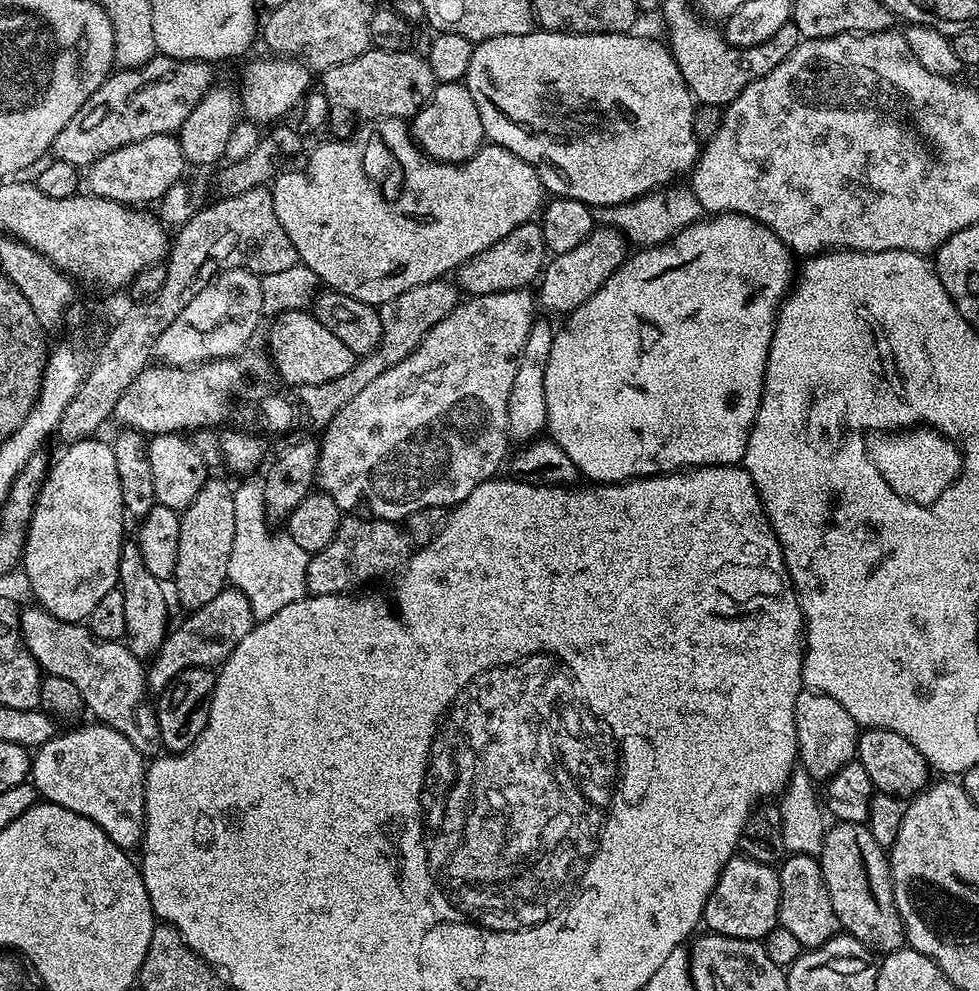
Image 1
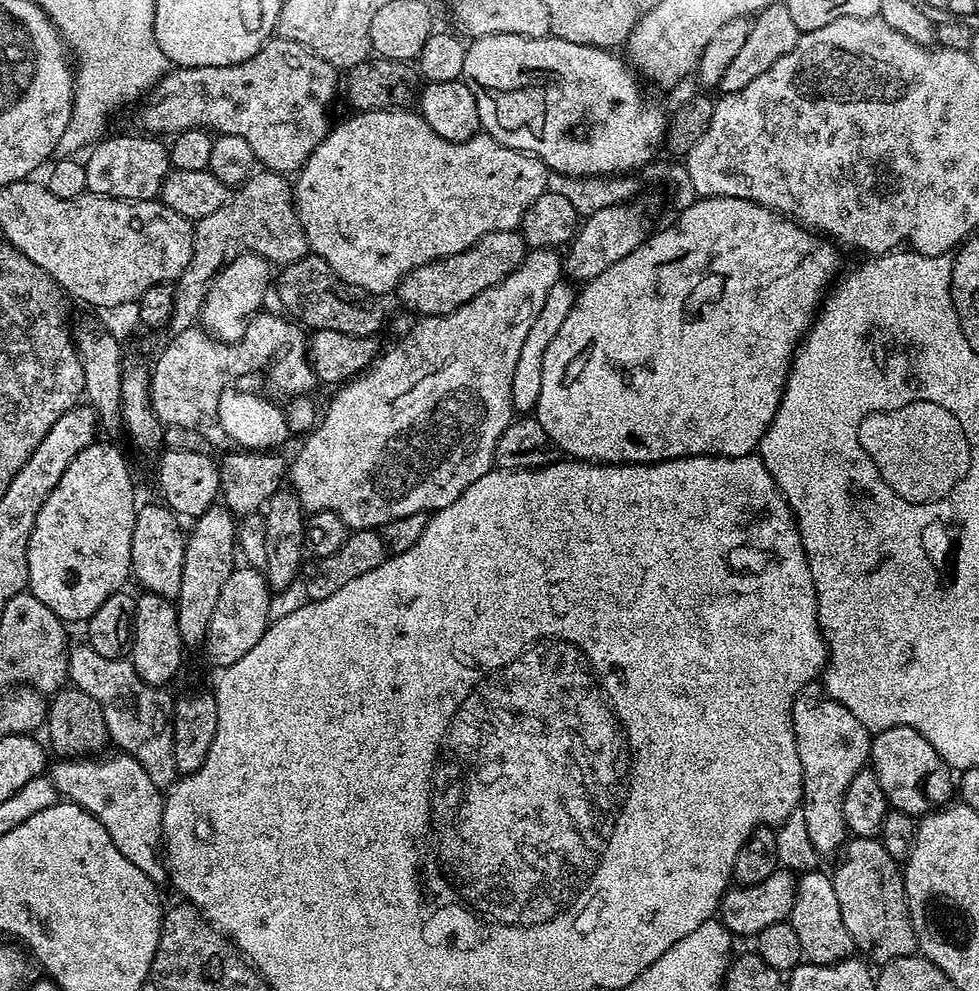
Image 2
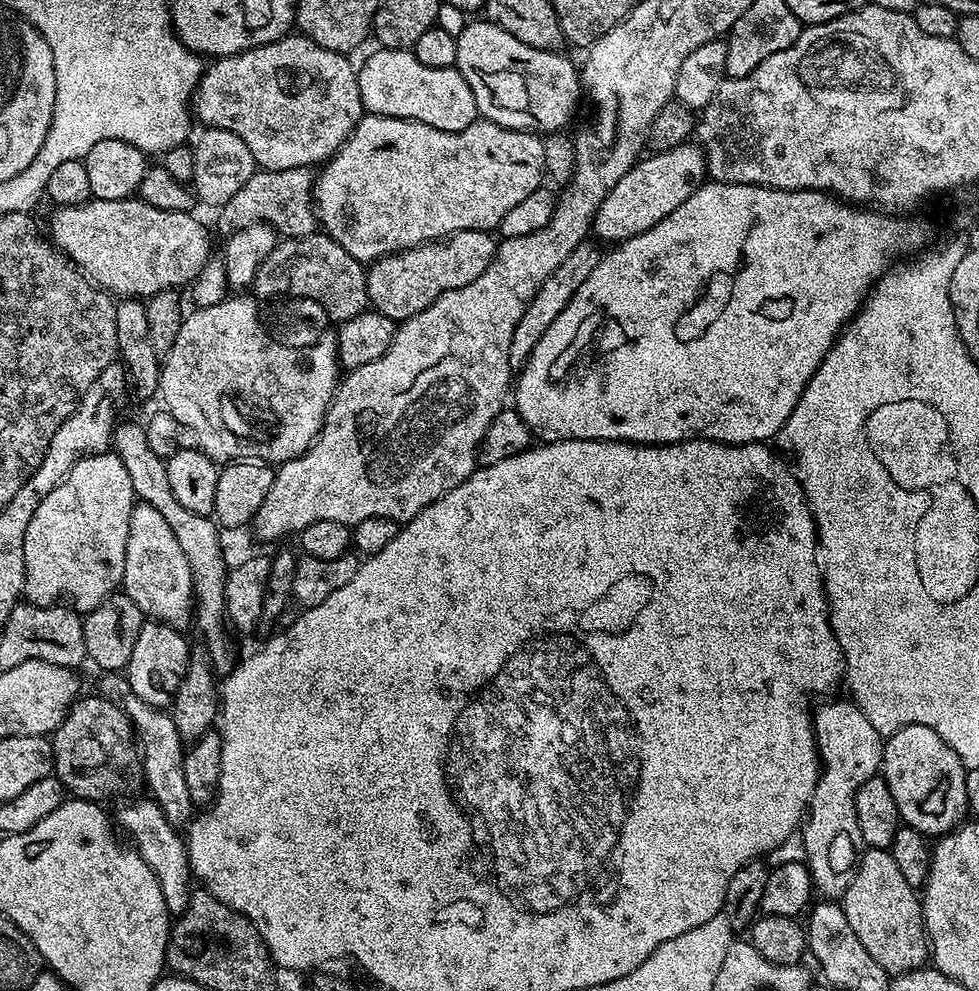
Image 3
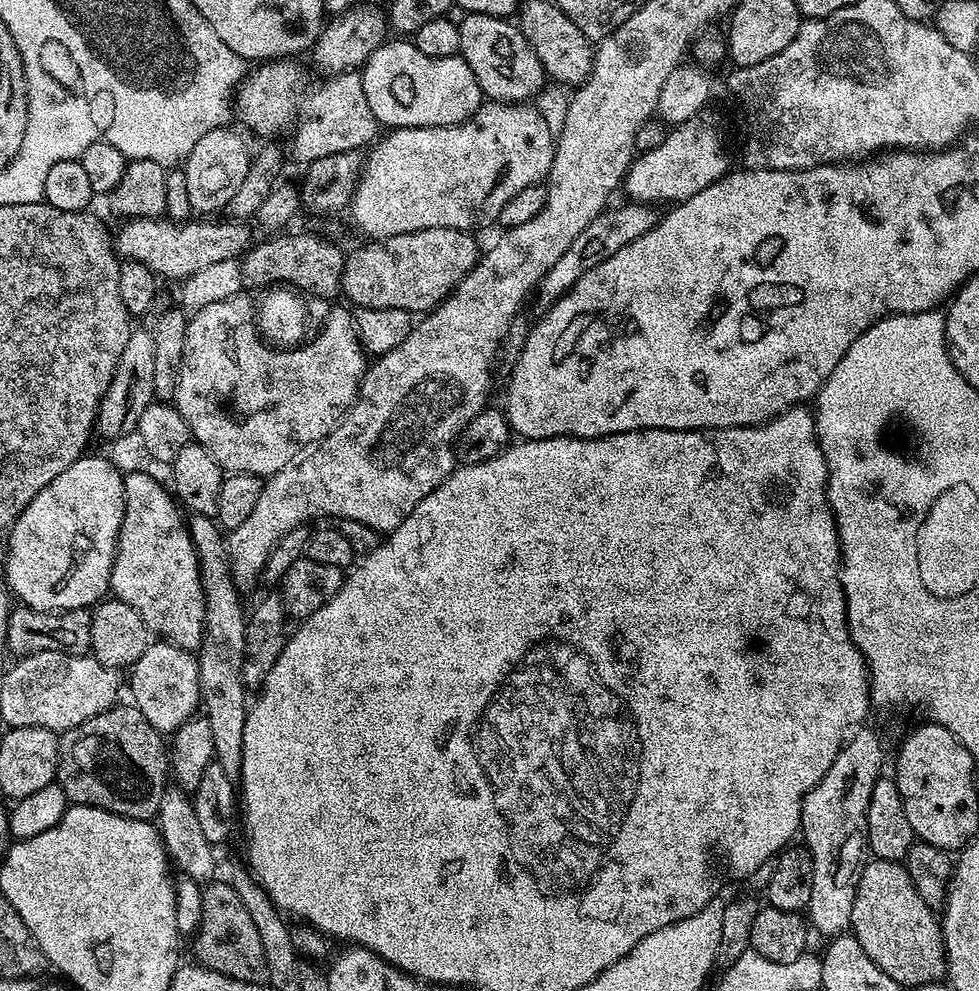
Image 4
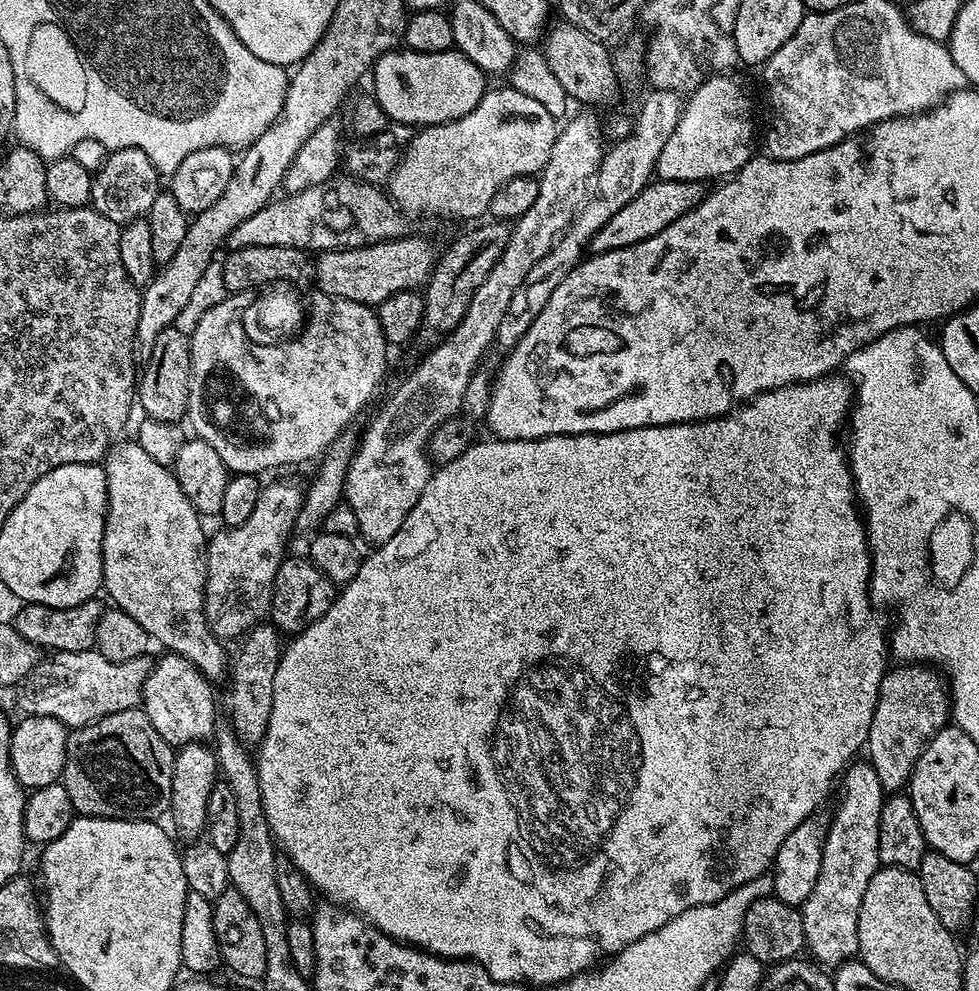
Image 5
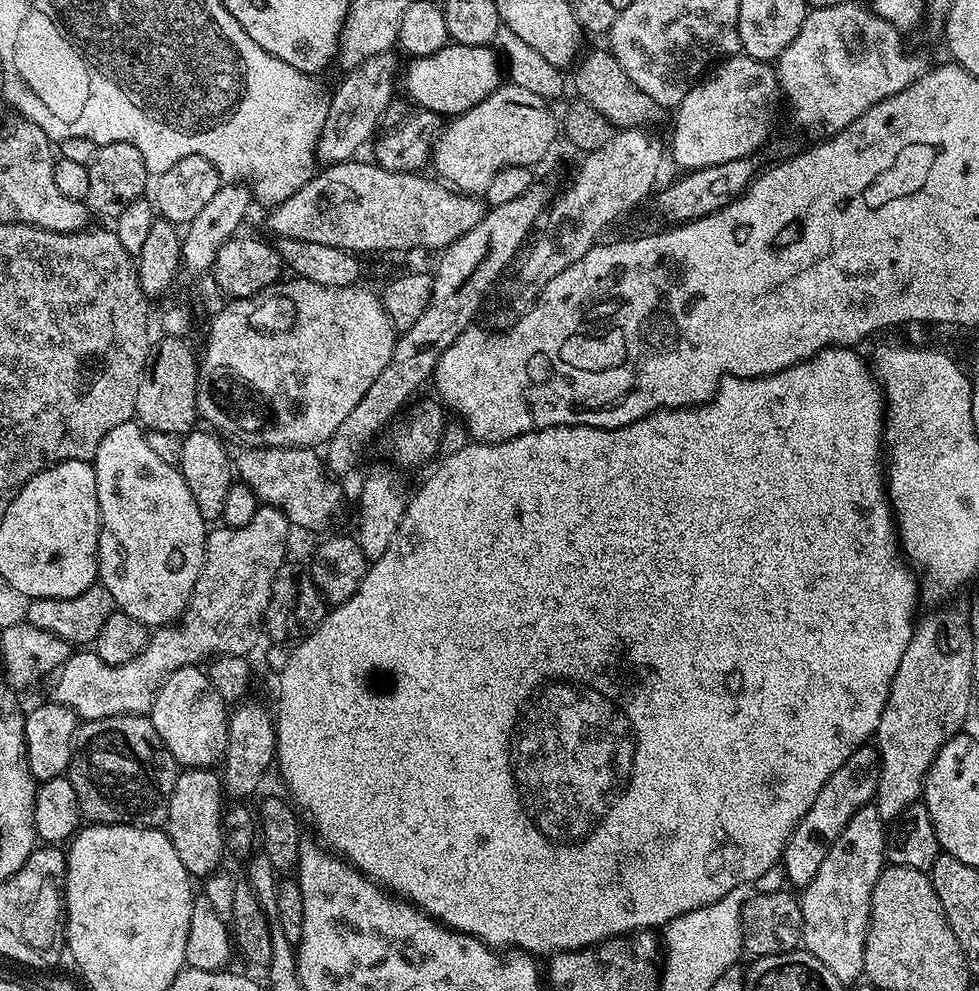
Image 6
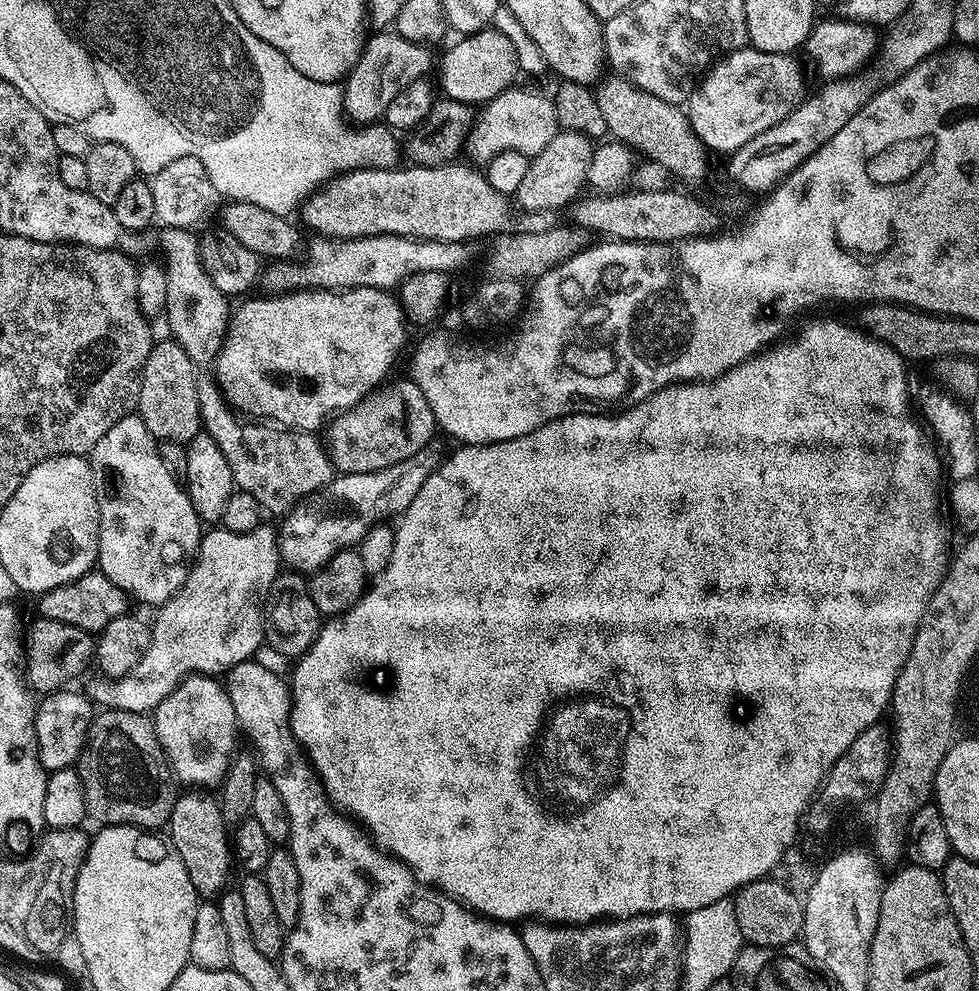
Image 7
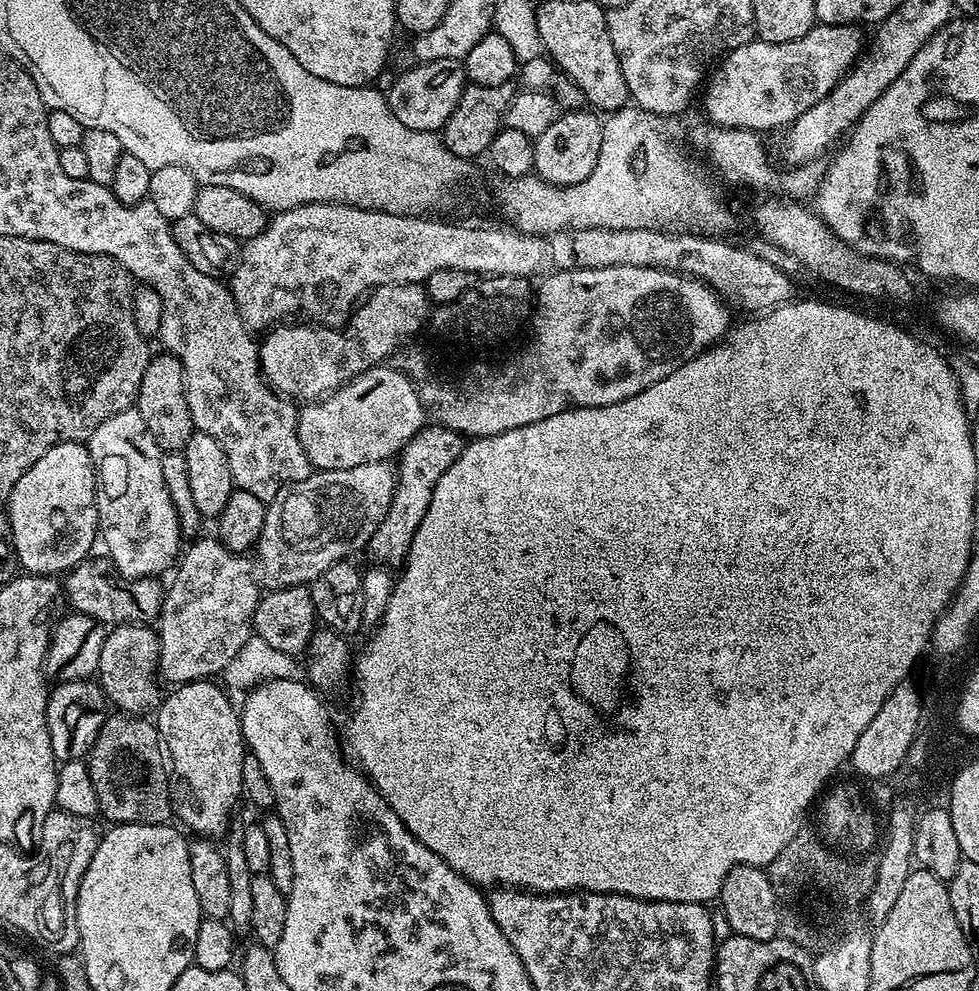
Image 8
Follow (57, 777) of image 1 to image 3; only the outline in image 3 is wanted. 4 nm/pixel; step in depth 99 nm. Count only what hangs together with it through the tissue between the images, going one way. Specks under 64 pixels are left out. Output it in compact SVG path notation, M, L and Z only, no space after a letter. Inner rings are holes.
M132 798L121 803L124 805L117 810L116 816L114 812L114 820L119 831L121 833L124 831L133 840L131 843L134 845L135 851L139 852L146 862L146 866L150 866L150 870L156 872L158 886L162 886L162 902L166 902L169 917L175 918L184 913L186 906L190 906L190 898L194 891L194 877L188 857L188 845L185 837L181 833L180 836L176 833L179 832L177 825L168 821L166 814L162 814L162 810L157 806L155 800L140 799Z

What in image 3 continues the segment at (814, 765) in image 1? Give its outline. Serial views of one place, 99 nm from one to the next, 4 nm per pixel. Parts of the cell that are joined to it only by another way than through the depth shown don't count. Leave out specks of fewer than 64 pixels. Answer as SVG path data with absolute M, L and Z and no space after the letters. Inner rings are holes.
M828 698L823 702L825 704L815 705L814 711L812 712L812 732L816 736L816 751L820 754L820 777L818 778L818 782L814 786L814 794L810 798L810 802L808 803L808 810L804 813L804 818L802 821L802 827L799 829L799 835L805 842L805 854L807 856L807 865L808 865L808 873L812 876L812 886L813 889L817 893L820 892L821 897L824 898L840 898L843 897L844 891L848 889L850 886L850 882L854 878L854 874L856 873L857 866L860 865L860 857L862 855L862 849L865 847L864 839L862 838L862 830L858 830L858 814L854 810L854 802L856 801L856 791L858 790L858 786L862 786L862 782L866 782L866 778L870 778L871 776L877 775L880 772L880 763L882 762L882 754L884 753L884 740L882 739L880 732L878 730L874 730L874 726L870 726L870 721L867 720L866 714L862 714L862 710L857 704L853 704L849 702L847 699L844 700L832 700L836 698Z

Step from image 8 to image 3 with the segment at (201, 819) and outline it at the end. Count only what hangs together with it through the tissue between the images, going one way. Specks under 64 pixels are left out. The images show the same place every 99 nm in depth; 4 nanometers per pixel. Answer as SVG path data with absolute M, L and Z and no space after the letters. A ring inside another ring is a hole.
M146 622L138 634L138 642L134 642L134 654L130 654L130 662L126 669L128 691L138 694L142 702L155 708L167 709L171 705L174 694L180 685L180 678L188 669L188 653L190 643L179 628L168 624Z

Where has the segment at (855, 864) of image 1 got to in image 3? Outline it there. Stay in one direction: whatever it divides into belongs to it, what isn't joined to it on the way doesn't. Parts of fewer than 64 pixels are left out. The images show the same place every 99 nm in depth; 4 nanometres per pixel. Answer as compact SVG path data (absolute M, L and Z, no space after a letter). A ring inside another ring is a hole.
M868 848L860 857L860 865L856 868L850 886L844 891L842 907L846 914L846 922L850 922L854 934L858 934L858 942L866 946L866 954L882 966L889 974L913 972L915 968L925 967L930 956L928 933L924 931L924 910L917 889L902 878L902 870L898 870L898 862L894 862L891 851L883 848Z

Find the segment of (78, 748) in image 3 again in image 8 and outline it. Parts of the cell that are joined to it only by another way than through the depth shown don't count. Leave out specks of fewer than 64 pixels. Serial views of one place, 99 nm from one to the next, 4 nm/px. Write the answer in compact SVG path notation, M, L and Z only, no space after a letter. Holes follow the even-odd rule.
M117 711L104 721L86 763L98 794L99 815L118 824L167 824L173 819L172 786L166 752L151 719ZM116 715L116 716L112 716Z

